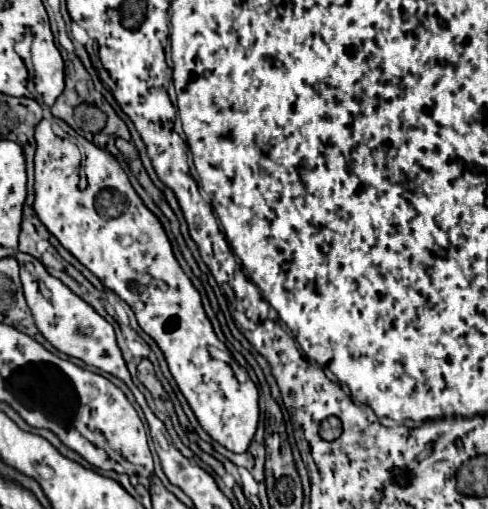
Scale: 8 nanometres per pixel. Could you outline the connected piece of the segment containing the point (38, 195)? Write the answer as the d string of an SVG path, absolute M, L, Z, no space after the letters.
M51 127L35 129L35 141L37 141L37 151L35 151L35 203L33 209L41 223L47 227L47 231L73 255L77 257L93 275L99 277L99 281L117 293L135 313L139 327L159 345L163 351L169 371L179 385L183 397L187 399L189 407L193 409L197 421L201 427L221 443L225 449L233 453L245 453L249 449L249 443L257 431L257 421L259 421L259 393L253 381L239 383L231 371L231 367L223 361L217 361L209 355L207 347L209 345L223 345L213 327L211 321L207 319L203 305L201 305L201 295L197 289L191 285L189 277L183 273L179 267L171 243L159 223L159 219L143 205L141 197L135 193L131 187L125 171L117 163L113 155L109 155L109 177L105 177L107 161L105 153L103 159L101 155L93 159L93 171L87 173L87 187L79 189L79 165L81 165L81 153L79 147L71 139L61 139L53 133Z

